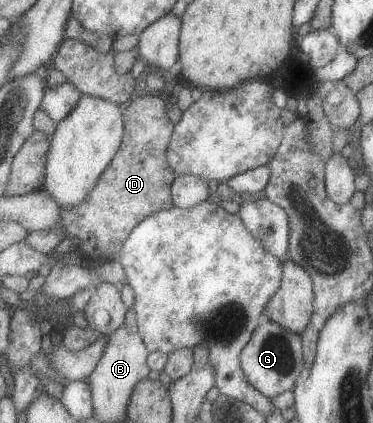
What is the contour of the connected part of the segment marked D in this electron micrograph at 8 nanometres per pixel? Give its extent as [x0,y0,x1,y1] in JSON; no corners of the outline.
[26,94,175,268]

